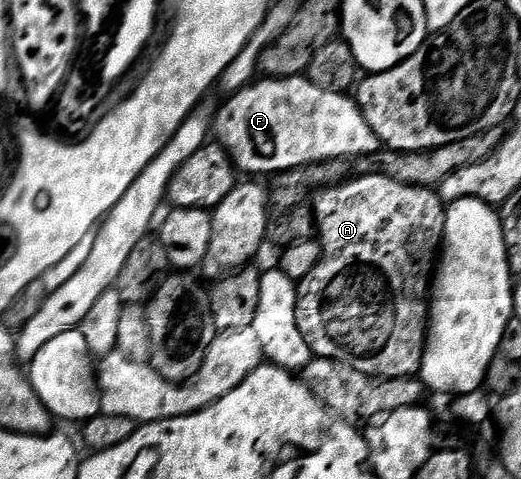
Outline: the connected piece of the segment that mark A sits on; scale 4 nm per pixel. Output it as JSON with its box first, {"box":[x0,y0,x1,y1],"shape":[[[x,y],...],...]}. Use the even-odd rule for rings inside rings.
{"box":[297,173,446,377],"shape":[[[365,173],[363,175],[353,176],[351,179],[340,182],[339,185],[330,185],[327,189],[319,190],[314,197],[314,225],[318,230],[318,240],[321,247],[320,261],[314,267],[314,271],[310,271],[310,275],[306,275],[304,280],[299,282],[299,297],[297,299],[297,323],[301,329],[302,335],[305,336],[306,343],[311,347],[316,357],[328,357],[332,361],[341,361],[350,367],[354,367],[358,371],[368,373],[372,377],[416,377],[420,372],[420,364],[424,358],[424,342],[428,339],[428,318],[430,316],[430,282],[434,277],[434,262],[438,257],[438,250],[441,248],[444,239],[444,214],[446,212],[445,202],[442,200],[439,192],[435,188],[425,187],[423,185],[407,185],[401,181],[395,181],[392,177],[386,177],[383,173]]]}

